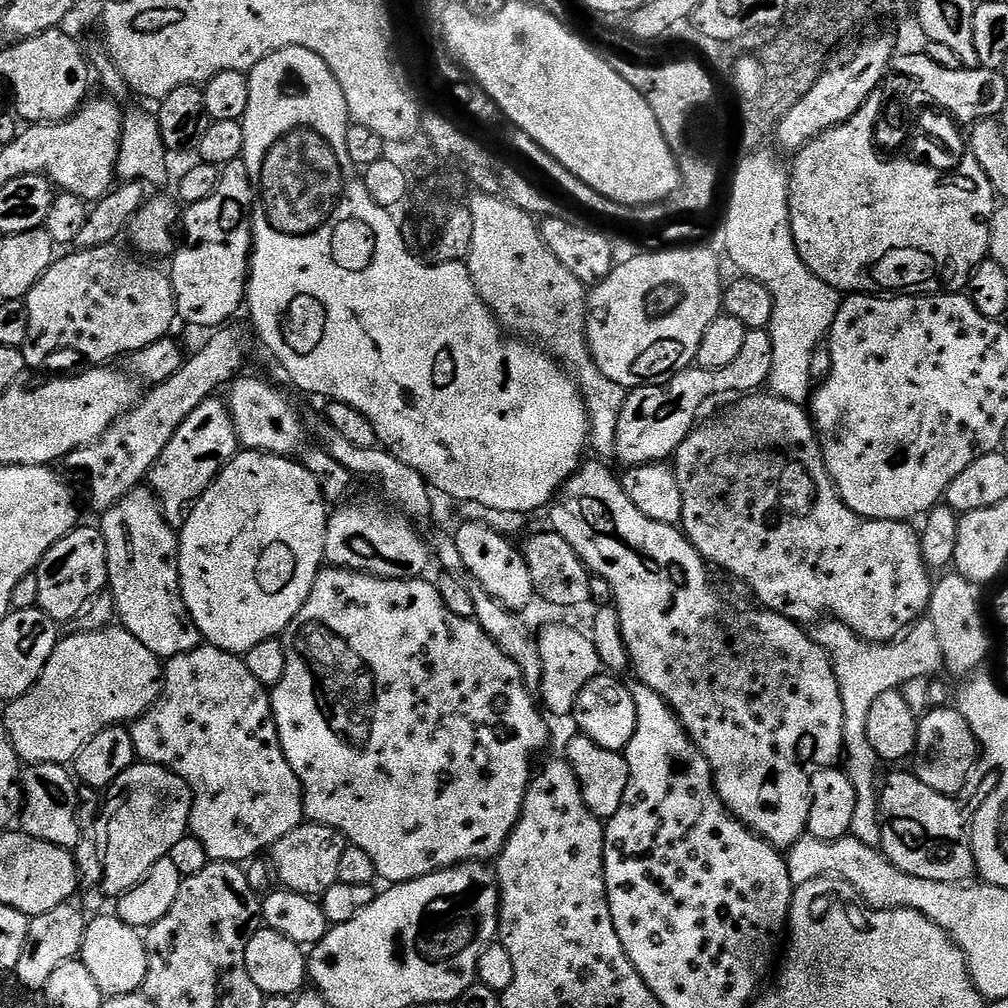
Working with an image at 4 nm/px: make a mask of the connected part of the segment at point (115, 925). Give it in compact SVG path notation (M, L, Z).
M115 914L93 915L89 919L78 958L86 970L90 970L94 982L98 982L98 990L106 998L139 993L146 982L148 951L144 945L144 936L137 929L126 926L126 922L122 922Z

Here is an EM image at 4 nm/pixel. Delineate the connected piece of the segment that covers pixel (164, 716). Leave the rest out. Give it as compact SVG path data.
M205 643L192 652L171 657L162 668L159 700L131 725L130 731L136 747L136 755L143 763L166 767L170 771L176 772L189 784L189 789L192 792L190 832L192 836L196 835L197 842L204 847L209 861L229 864L251 861L261 854L267 853L272 845L278 843L282 838L286 838L286 834L290 834L295 828L299 828L301 824L305 823L304 792L300 788L300 779L294 774L294 770L280 745L269 689L264 688L262 682L258 682L258 678L254 678L254 674L250 674L250 670L246 670L243 659L237 653L227 652L221 648L215 648L213 644Z

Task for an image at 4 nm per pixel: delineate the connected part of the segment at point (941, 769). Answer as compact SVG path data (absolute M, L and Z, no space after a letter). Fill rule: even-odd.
M959 707L933 708L919 717L920 729L916 739L916 751L910 764L914 775L930 790L938 790L943 796L959 797L959 792L968 784L972 771L978 768L978 745L976 735L967 715Z

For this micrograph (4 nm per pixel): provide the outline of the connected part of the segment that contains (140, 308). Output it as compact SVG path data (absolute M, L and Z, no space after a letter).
M107 244L101 248L82 248L72 250L69 256L61 255L59 258L52 261L50 270L46 270L46 274L42 274L42 278L34 286L34 290L30 290L30 294L26 298L28 309L30 310L30 334L26 334L26 342L23 346L24 362L29 369L40 368L55 352L77 352L80 356L85 356L86 359L92 360L88 362L112 362L115 356L121 358L127 357L129 354L138 352L151 343L158 342L159 339L167 337L172 332L172 323L177 323L178 317L176 314L176 295L172 289L171 279L167 275L164 276L156 268L151 268L143 259L131 256L128 252L123 252L120 246Z

